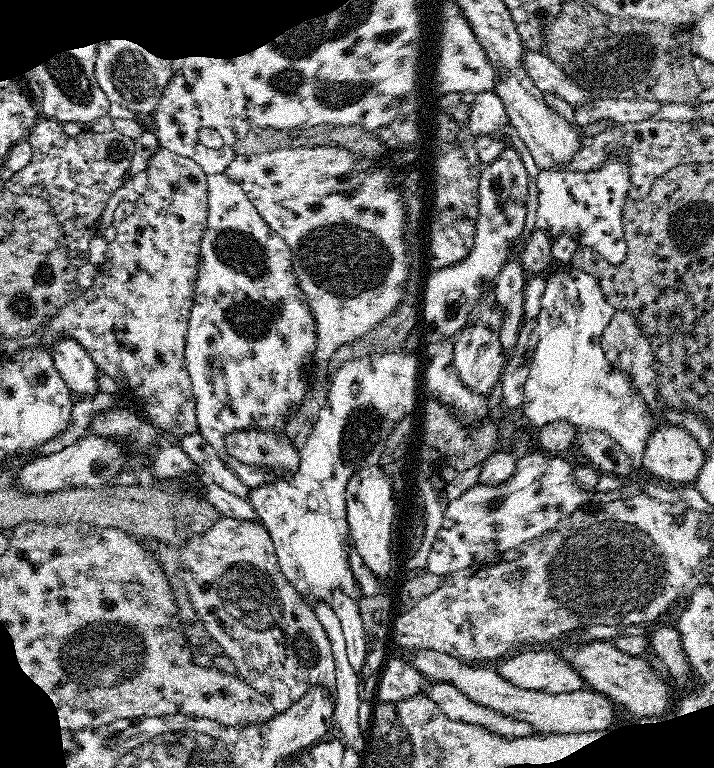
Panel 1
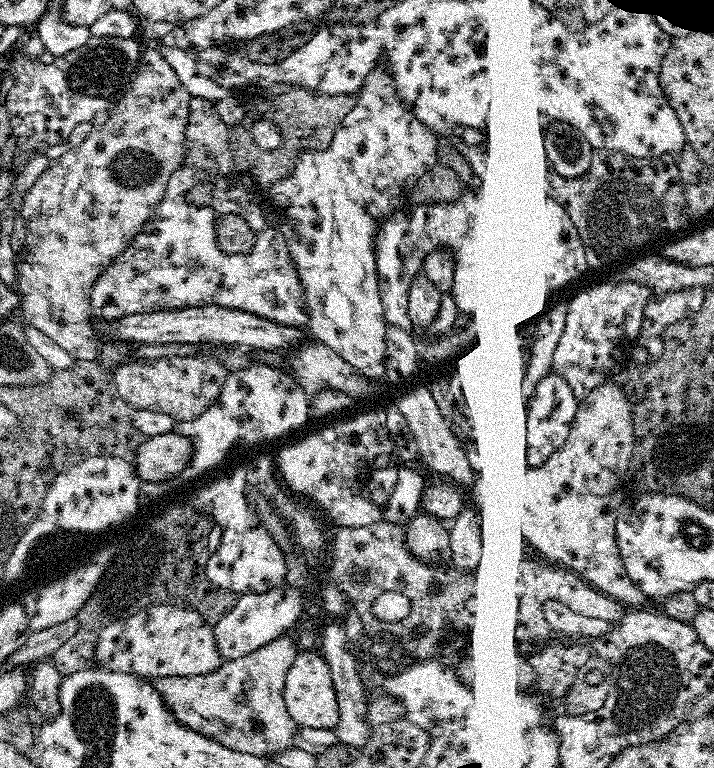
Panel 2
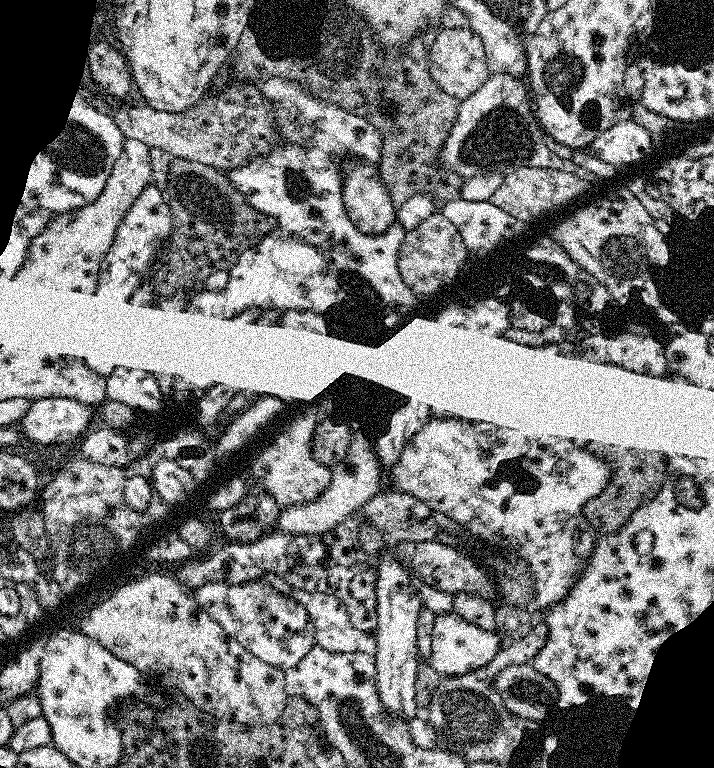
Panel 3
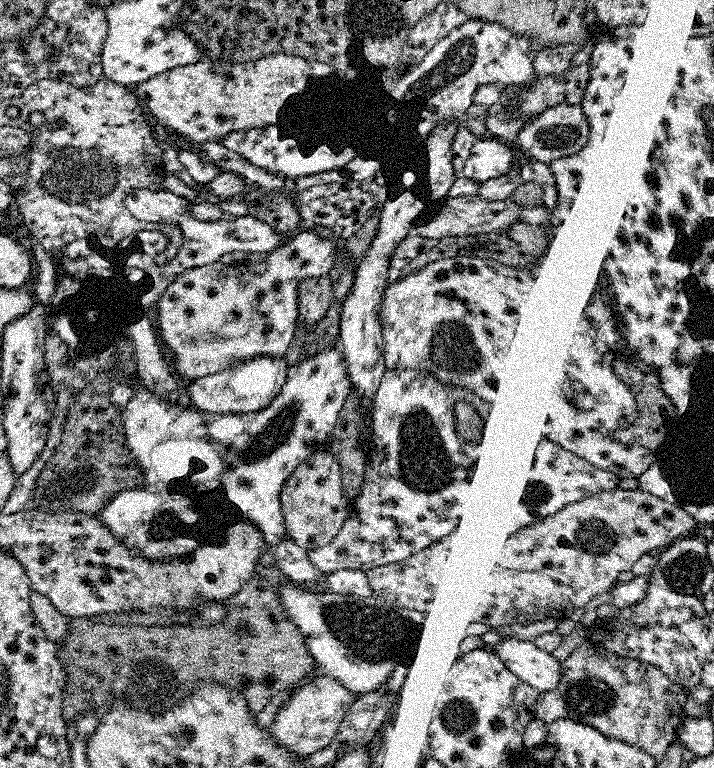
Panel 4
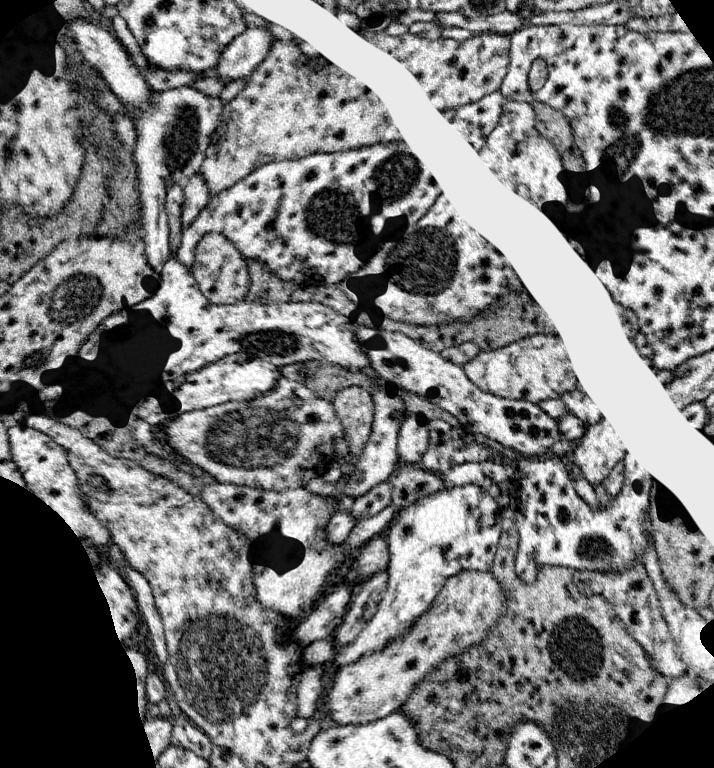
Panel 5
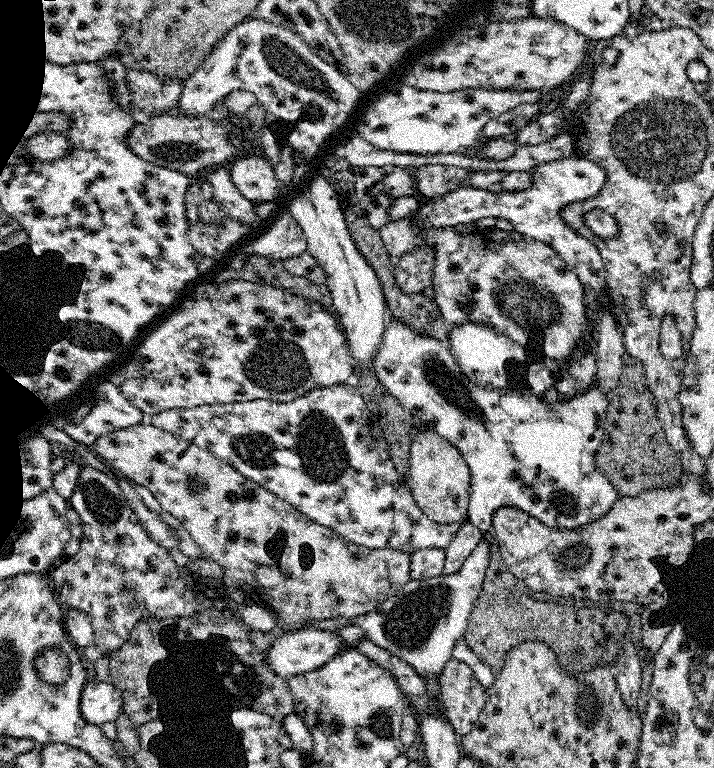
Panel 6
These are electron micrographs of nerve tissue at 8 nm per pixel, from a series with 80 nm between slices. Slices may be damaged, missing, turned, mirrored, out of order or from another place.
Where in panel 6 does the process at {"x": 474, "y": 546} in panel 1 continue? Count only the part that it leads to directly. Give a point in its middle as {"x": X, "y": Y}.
{"x": 533, "y": 212}

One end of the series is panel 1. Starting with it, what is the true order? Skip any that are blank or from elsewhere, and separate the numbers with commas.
1, 5, 6, 4, 3, 2

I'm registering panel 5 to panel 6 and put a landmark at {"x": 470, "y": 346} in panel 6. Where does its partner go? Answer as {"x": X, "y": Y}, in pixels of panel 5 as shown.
{"x": 261, "y": 377}

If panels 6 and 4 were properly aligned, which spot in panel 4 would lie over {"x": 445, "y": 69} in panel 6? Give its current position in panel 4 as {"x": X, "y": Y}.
{"x": 273, "y": 103}

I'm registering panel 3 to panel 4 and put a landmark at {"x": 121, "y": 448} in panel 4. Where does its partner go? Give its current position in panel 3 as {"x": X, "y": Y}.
{"x": 238, "y": 246}

